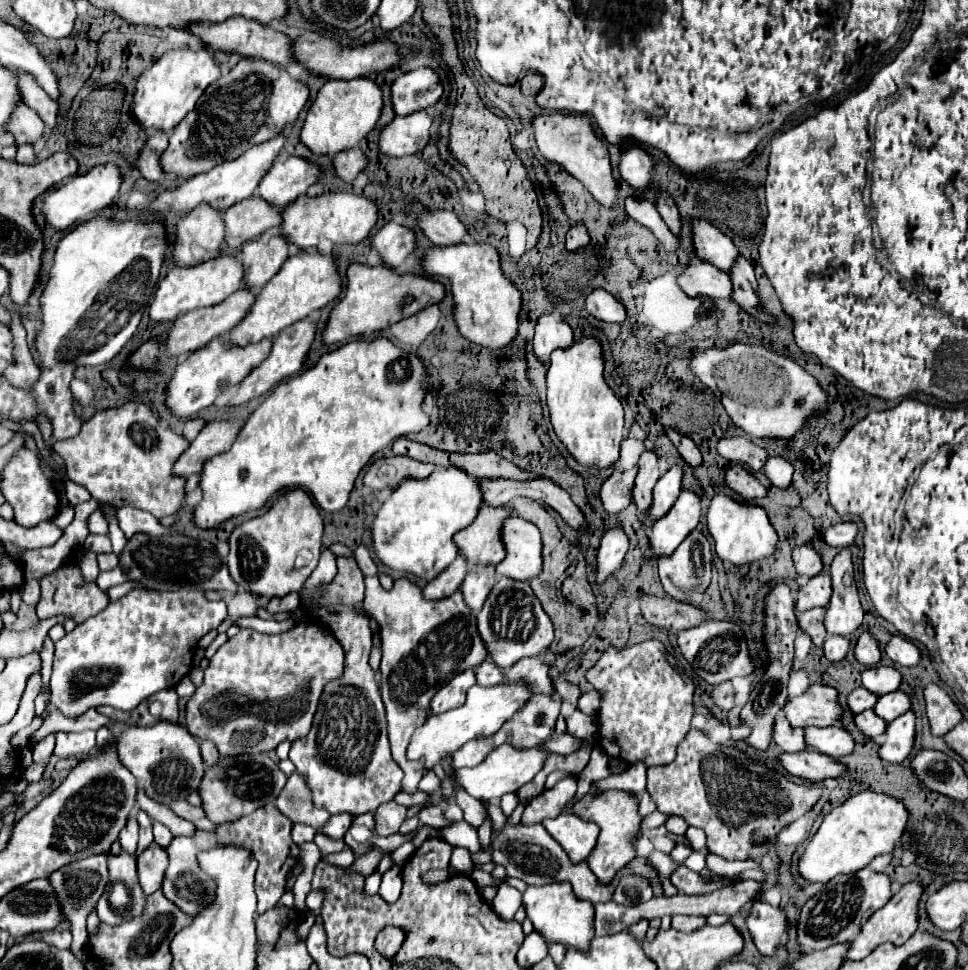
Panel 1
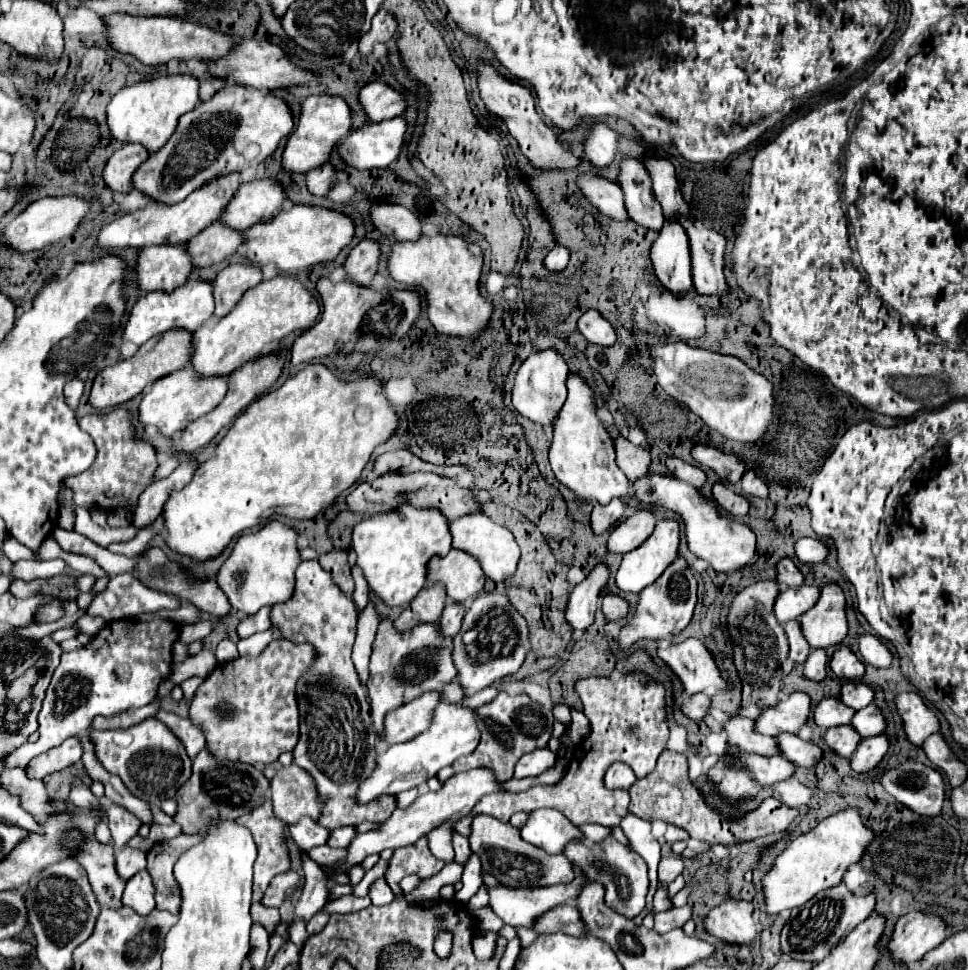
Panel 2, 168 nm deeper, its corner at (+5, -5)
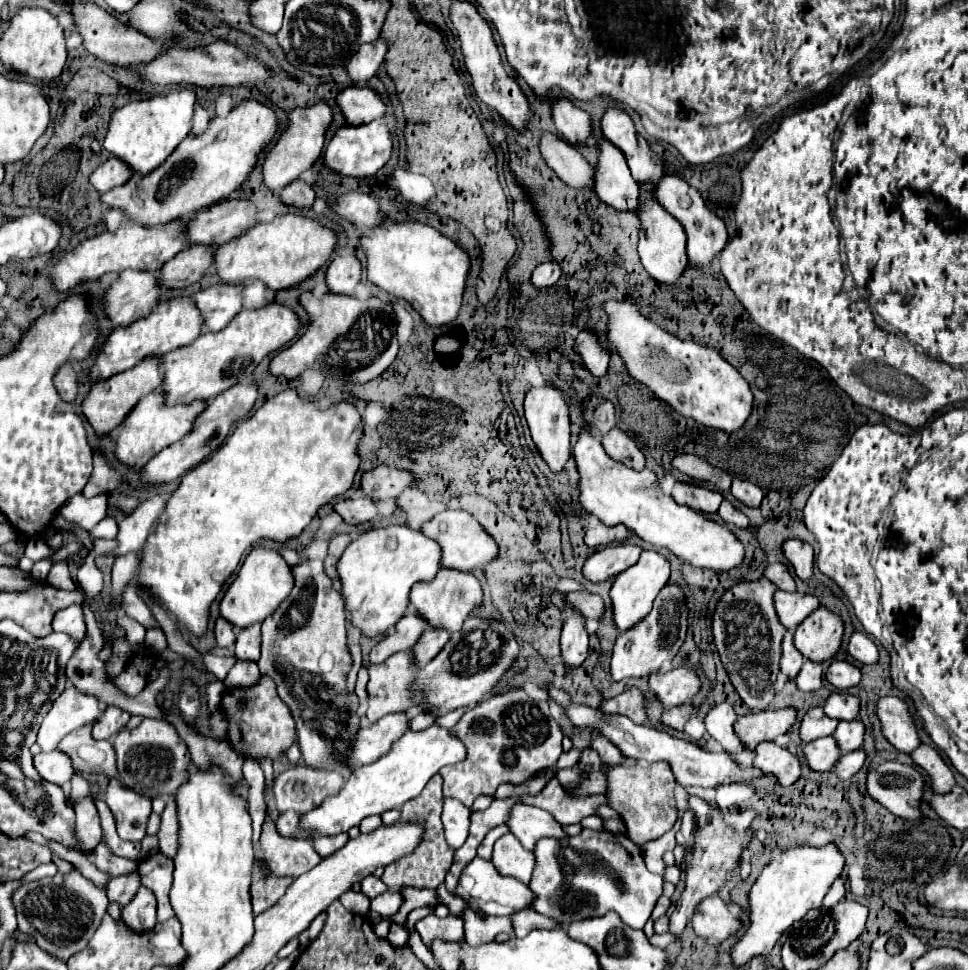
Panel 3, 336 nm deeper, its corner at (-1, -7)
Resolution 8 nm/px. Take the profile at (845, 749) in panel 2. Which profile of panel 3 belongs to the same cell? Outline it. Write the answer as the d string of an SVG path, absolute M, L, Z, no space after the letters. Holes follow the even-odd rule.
M832 735L806 743L804 747L804 759L816 771L830 771L840 757L842 751L840 747L836 747L836 739L832 739Z

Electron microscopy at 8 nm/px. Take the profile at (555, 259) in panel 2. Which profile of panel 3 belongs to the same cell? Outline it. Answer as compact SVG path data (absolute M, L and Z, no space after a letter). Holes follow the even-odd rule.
M548 261L548 263L542 263L542 265L538 265L538 267L534 269L530 281L532 281L538 289L544 289L544 287L552 287L552 285L560 279L560 275L562 275L562 273L560 273L560 265Z

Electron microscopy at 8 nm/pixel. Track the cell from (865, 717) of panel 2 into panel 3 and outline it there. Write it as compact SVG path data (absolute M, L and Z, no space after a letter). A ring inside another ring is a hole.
M854 719L854 721L848 721L848 723L838 723L838 729L834 731L834 737L836 737L840 749L844 753L848 753L848 751L854 751L854 749L862 747L864 733L866 733L864 723Z

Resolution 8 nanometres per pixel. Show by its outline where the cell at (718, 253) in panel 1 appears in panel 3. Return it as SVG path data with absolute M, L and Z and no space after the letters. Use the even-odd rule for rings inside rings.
M608 109L602 117L602 133L604 137L614 143L616 147L620 147L620 151L624 153L628 167L632 171L632 177L638 183L652 183L654 187L658 187L660 179L666 175L666 167L660 155L656 155L646 139L642 139L636 129L632 119L618 109Z

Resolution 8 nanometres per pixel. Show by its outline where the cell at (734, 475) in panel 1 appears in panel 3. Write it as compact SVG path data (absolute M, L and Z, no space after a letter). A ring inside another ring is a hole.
M728 499L722 501L722 505L718 509L718 515L722 517L724 523L732 523L732 525L738 525L738 527L748 527L750 525L748 517L740 509L736 509Z

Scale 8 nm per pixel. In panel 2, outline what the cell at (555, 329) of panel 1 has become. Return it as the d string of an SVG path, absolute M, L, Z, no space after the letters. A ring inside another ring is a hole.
M552 349L542 353L532 353L516 373L512 403L522 417L538 423L548 437L552 437L552 425L558 417L558 409L566 401L566 379L568 379L568 365L564 357Z

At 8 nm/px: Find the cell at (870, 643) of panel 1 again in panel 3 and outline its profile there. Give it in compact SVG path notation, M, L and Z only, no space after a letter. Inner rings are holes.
M832 661L828 671L826 671L826 679L836 687L836 689L850 689L850 687L856 687L862 679L862 673L856 665L848 663L848 661Z

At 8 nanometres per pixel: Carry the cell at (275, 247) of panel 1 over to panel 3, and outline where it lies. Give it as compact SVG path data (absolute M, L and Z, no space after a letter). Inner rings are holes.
M216 283L194 295L200 313L204 315L204 327L210 331L220 331L230 323L232 317L242 309L244 285Z

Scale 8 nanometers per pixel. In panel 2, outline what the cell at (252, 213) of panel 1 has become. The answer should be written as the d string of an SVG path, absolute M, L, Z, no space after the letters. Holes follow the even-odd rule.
M214 221L186 243L186 251L192 257L192 265L202 269L222 263L238 251L238 245L242 245L242 233L230 233L230 229L222 229L222 225Z

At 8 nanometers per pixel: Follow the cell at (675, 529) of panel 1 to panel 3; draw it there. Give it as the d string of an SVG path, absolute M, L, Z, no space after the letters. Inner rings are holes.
M642 551L638 563L632 565L628 571L624 571L624 575L618 575L610 589L616 627L620 631L626 631L626 629L634 627L642 617L646 617L648 611L652 609L656 595L668 583L668 579L670 579L670 561L658 551Z

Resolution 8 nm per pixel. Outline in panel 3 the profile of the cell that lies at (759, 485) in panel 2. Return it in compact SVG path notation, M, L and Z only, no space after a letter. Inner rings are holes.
M734 479L730 491L734 497L738 497L748 507L760 507L762 497L764 497L764 493L760 491L758 485L754 485L750 481L742 481L742 479Z

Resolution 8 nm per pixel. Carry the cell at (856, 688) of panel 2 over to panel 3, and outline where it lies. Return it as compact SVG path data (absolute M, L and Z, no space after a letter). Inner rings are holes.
M834 691L824 705L824 711L828 717L838 721L850 721L856 719L860 713L860 699L848 691Z

